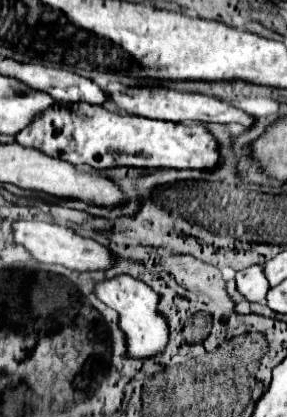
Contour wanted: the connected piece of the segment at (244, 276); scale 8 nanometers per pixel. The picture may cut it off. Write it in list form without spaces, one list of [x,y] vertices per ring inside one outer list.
[[[254,264],[236,272],[236,288],[246,296],[248,302],[264,302],[268,292],[268,280],[262,264]]]

